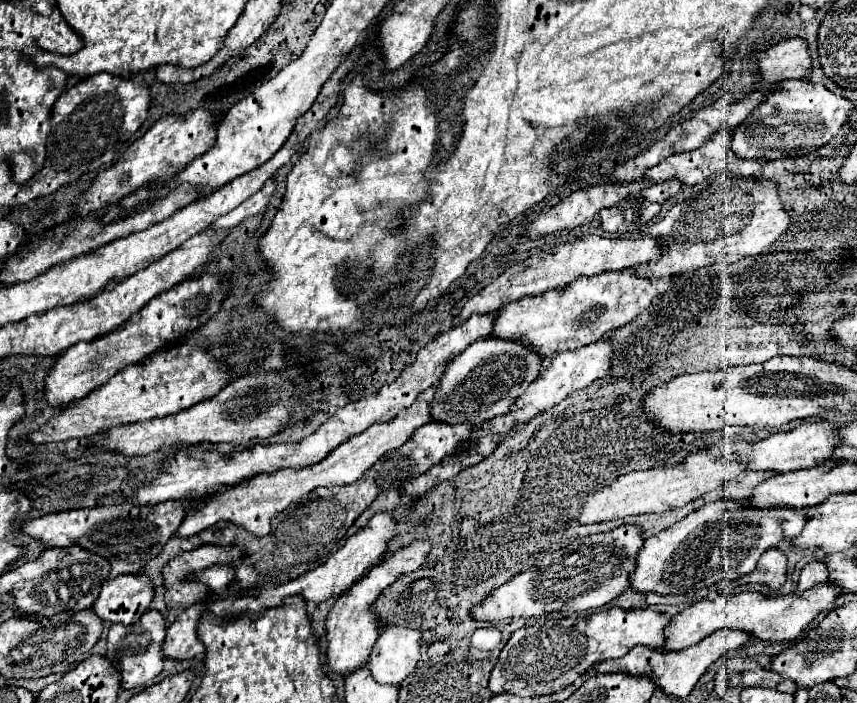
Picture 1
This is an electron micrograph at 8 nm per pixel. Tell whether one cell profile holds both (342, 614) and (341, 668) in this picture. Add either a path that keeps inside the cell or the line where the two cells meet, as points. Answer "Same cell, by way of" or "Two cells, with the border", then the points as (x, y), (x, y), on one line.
Same cell, by way of (348, 653)

